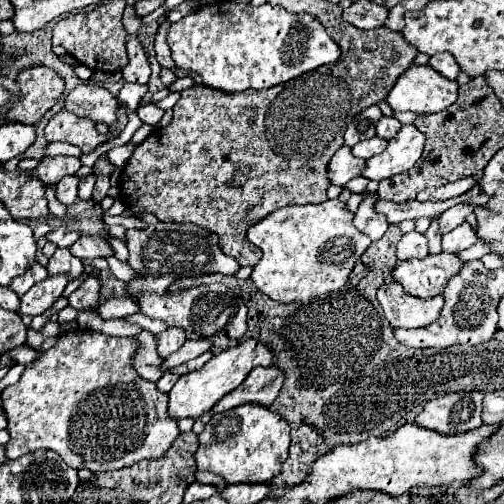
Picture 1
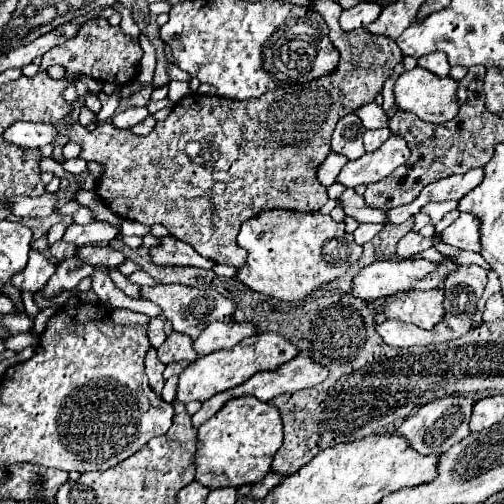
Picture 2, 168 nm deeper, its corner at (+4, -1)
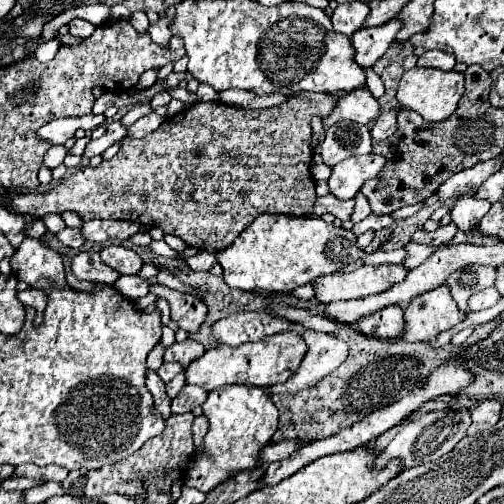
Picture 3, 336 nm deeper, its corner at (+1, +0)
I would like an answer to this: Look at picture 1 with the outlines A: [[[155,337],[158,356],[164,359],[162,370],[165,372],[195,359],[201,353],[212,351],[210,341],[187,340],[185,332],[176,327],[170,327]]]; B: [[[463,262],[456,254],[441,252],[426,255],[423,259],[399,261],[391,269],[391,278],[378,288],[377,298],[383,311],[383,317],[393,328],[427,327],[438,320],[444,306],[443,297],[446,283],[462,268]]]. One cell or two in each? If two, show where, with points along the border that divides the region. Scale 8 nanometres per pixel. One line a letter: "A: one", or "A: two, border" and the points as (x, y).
A: two, border (187, 340), (176, 350), (164, 359)
B: two, border (392, 277), (406, 292), (414, 296), (428, 298), (440, 293), (442, 294)

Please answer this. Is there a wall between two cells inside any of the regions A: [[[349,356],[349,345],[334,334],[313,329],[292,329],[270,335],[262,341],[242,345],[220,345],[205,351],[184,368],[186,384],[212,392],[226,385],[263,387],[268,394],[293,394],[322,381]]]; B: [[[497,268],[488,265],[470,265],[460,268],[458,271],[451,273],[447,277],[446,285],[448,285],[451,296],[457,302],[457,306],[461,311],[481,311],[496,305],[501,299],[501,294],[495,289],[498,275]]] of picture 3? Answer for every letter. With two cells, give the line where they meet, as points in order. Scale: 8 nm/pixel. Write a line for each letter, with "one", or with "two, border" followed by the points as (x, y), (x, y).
A: two, border (301, 331), (307, 350), (296, 370), (283, 382), (265, 389)
B: two, border (494, 286), (475, 292), (466, 302), (468, 310)

